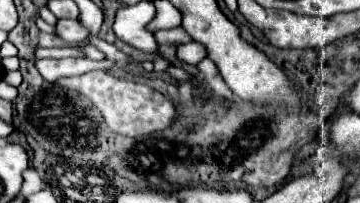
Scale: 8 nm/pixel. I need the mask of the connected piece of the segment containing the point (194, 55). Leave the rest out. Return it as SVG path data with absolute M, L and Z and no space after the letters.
M197 42L191 44L183 44L177 50L177 60L185 62L185 64L199 64L203 58L207 56L207 50L203 46L199 46Z

